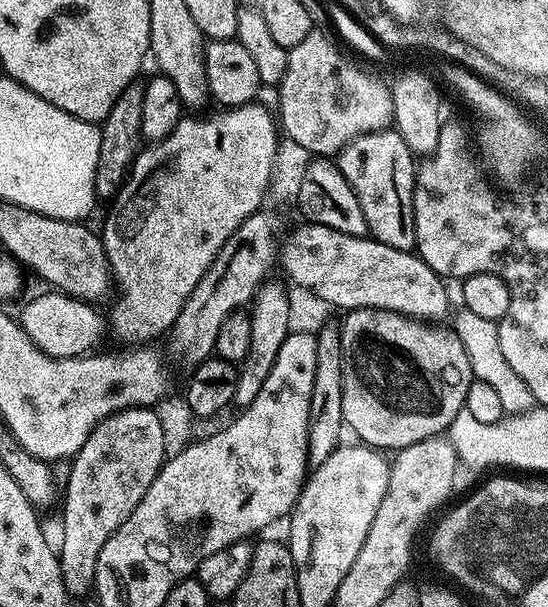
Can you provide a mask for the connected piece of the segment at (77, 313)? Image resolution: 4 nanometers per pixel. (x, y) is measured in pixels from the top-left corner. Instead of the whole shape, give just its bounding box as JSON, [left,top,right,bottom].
[18,290,102,356]

